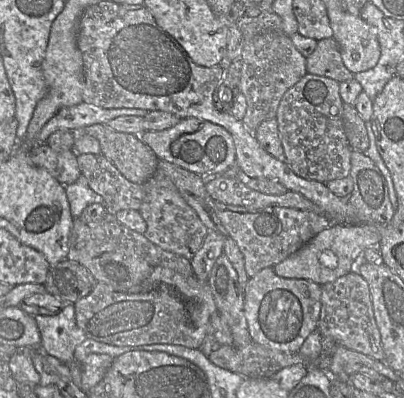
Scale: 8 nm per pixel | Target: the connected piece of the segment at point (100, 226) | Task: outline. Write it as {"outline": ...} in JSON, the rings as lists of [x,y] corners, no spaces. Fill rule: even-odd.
{"outline":[[[106,215],[99,222],[90,223],[80,217],[74,218],[67,258],[85,266],[97,282],[110,285],[119,292],[140,292],[142,284],[156,267],[170,268],[184,277],[195,275],[191,260],[150,242],[142,233],[119,223],[114,215]]]}

